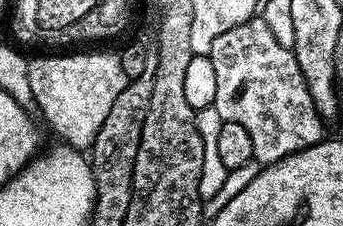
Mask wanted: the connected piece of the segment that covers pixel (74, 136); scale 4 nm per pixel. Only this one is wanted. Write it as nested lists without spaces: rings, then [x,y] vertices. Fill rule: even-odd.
[[[114,50],[91,51],[88,55],[39,55],[29,62],[29,85],[33,89],[34,106],[39,107],[44,121],[63,138],[60,140],[76,149],[90,148],[113,101],[127,83]]]

